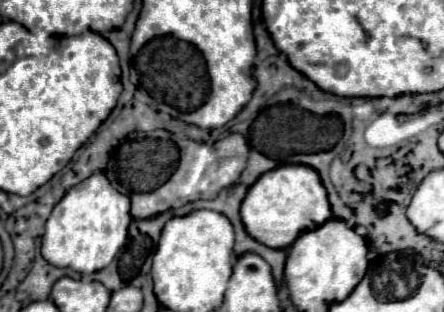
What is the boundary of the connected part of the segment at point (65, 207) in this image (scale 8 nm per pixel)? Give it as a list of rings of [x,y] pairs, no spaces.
[[[95,173],[81,185],[67,191],[55,205],[45,225],[41,255],[55,267],[69,267],[79,275],[91,275],[105,269],[123,249],[129,223],[129,197],[115,191],[103,173]]]

